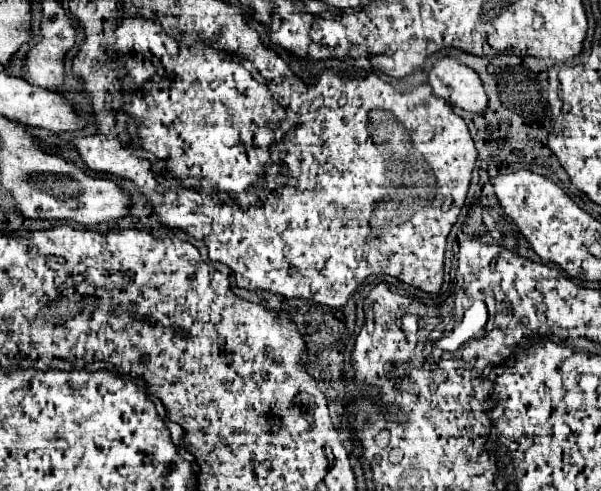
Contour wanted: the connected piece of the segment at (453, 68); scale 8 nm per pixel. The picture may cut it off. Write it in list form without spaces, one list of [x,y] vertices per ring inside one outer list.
[[[452,55],[436,59],[428,73],[428,83],[432,93],[450,105],[458,105],[470,113],[482,113],[486,109],[488,101],[478,73]]]

